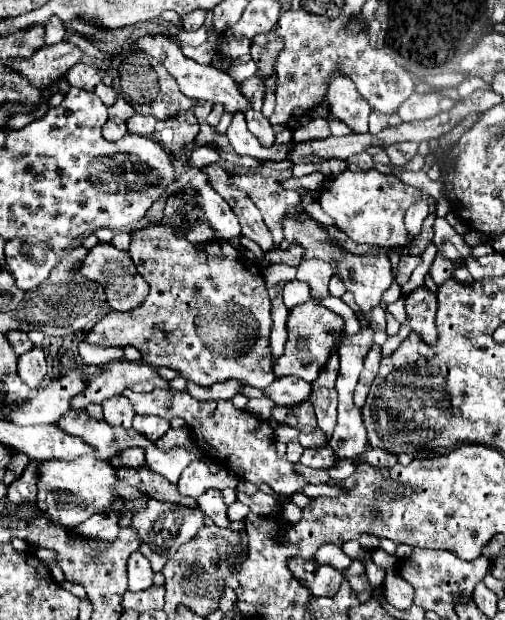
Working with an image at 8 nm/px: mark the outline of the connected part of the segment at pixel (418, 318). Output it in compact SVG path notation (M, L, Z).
M419 287L407 295L405 311L407 311L407 323L411 325L411 331L419 333L419 337L425 343L435 343L439 337L437 323L435 323L437 295L427 291L425 287Z

